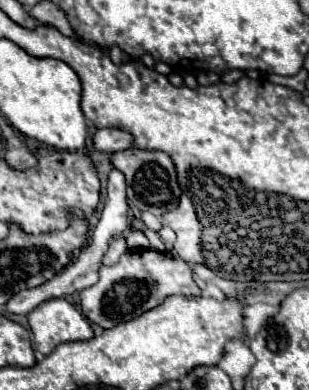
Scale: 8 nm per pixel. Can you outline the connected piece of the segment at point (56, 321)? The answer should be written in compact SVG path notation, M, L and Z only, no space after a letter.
M64 298L42 302L28 314L28 322L34 334L34 348L44 356L62 342L90 340L94 336L88 320Z

